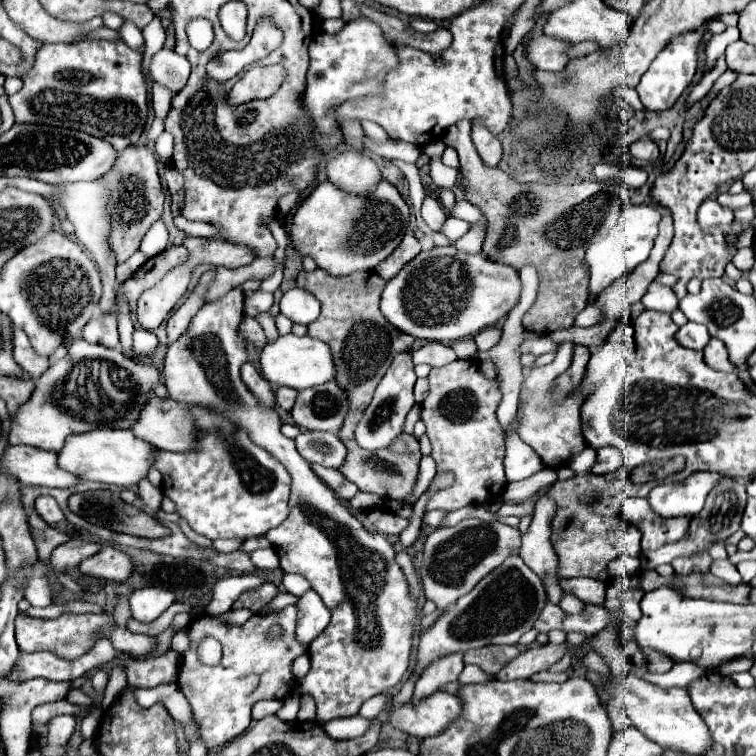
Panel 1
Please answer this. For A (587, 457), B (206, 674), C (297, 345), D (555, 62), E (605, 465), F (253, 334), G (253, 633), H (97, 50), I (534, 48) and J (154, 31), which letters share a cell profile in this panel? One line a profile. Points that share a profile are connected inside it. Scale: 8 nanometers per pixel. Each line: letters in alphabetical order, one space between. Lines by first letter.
A
B G
C
D I
E
F
H
J

